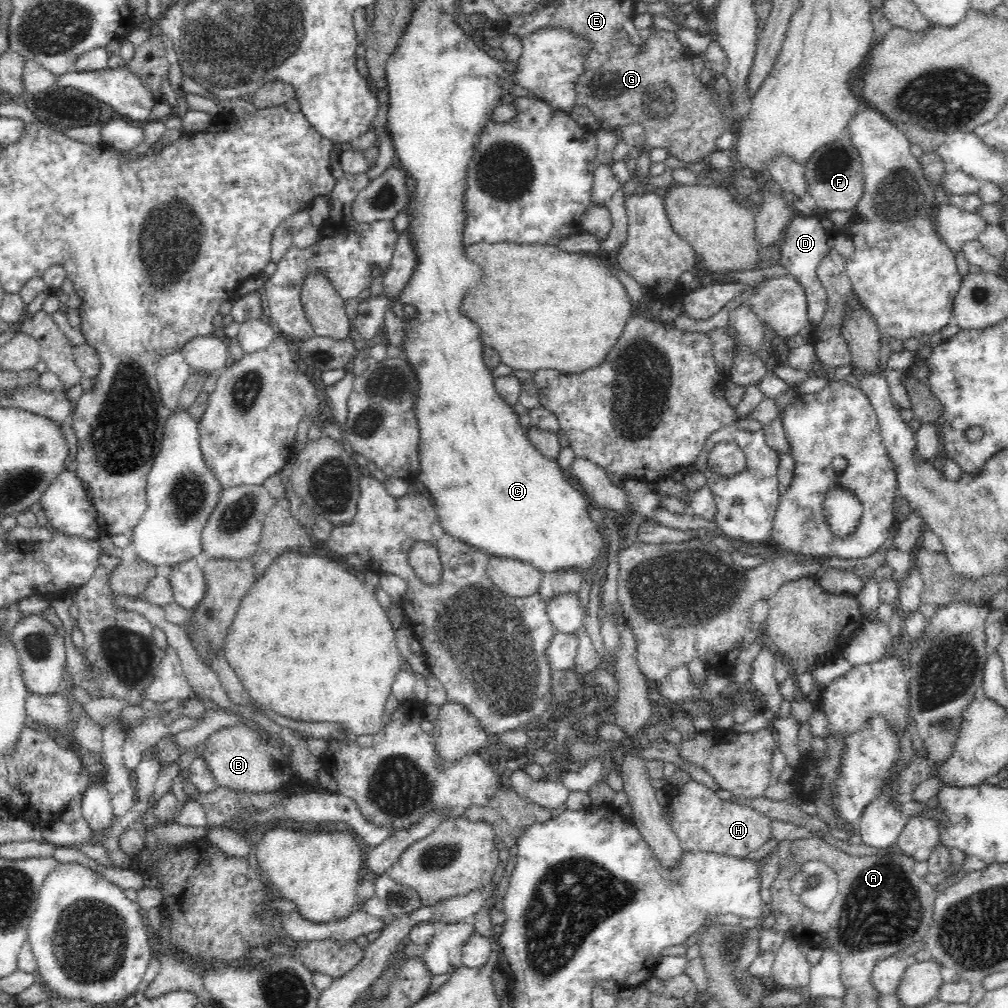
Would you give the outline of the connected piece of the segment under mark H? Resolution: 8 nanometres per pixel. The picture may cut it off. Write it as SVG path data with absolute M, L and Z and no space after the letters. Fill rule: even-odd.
M693 779L665 791L668 796L672 796L668 807L673 812L673 819L669 825L686 853L708 852L744 859L771 839L769 816L749 805L738 804L736 800L724 800L716 795L716 791L694 782Z

